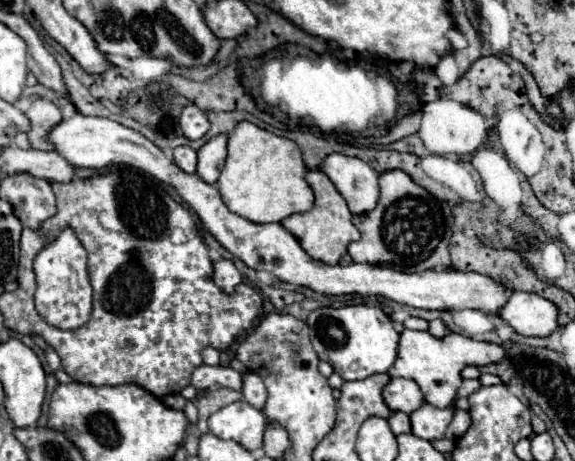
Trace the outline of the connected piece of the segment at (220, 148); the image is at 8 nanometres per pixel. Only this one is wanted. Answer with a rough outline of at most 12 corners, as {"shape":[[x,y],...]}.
{"shape":[[226,135],[198,149],[196,173],[210,185],[226,161]]}

